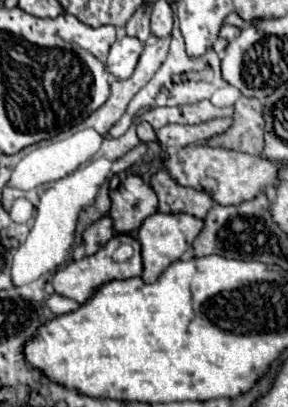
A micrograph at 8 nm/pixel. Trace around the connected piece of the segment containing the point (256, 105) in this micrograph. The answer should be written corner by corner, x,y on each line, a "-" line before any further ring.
240,97
234,107
234,123
218,135
202,141
208,147
226,147
232,151
244,151
250,155
262,155
264,151
264,105
258,99

